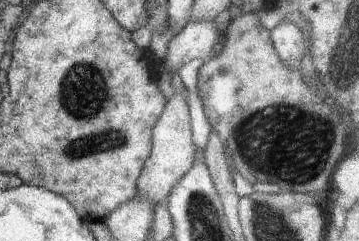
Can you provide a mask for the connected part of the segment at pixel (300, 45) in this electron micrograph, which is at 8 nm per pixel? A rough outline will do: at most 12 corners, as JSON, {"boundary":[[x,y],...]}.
{"boundary":[[287,20],[271,31],[272,46],[292,68],[303,61],[308,40]]}

